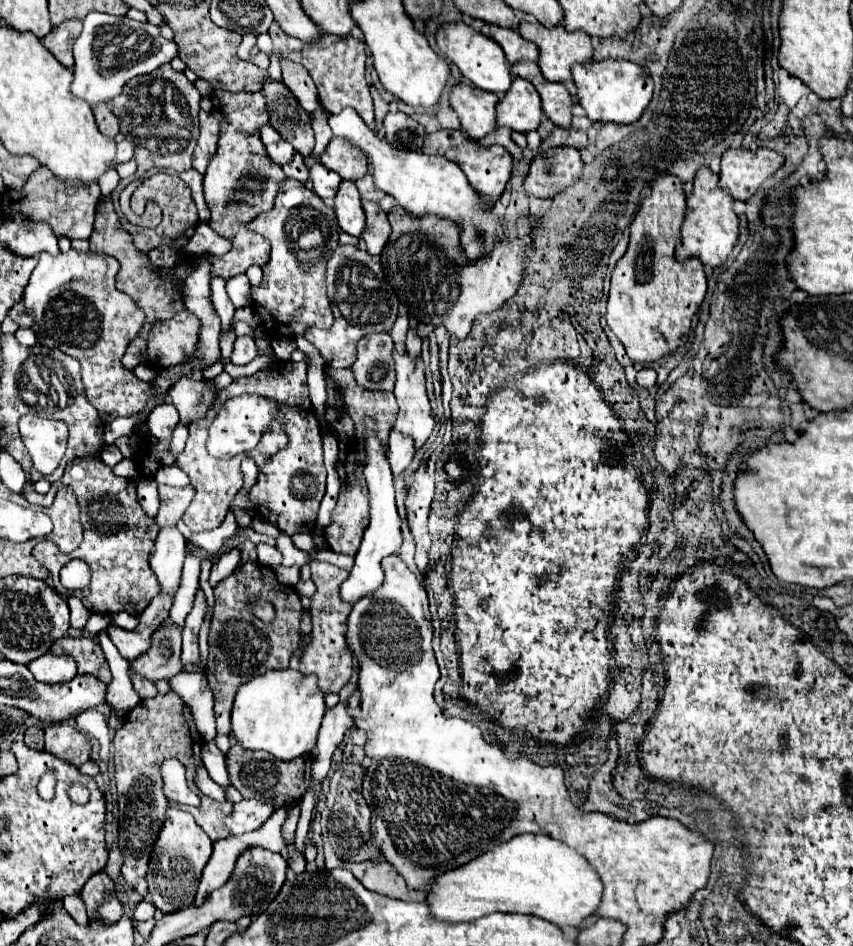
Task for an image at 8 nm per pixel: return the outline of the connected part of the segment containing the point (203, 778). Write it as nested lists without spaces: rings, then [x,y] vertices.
[[[200,768],[198,774],[196,774],[196,782],[198,782],[198,788],[202,790],[202,794],[208,794],[210,798],[218,800],[218,802],[224,802],[226,800],[226,790],[222,786],[218,786],[216,782],[210,780],[206,768]]]

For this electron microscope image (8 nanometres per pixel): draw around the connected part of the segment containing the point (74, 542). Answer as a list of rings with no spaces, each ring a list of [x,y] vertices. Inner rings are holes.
[[[70,487],[60,488],[56,500],[44,512],[52,518],[54,530],[46,536],[56,542],[62,552],[72,552],[82,542],[82,520],[80,502]]]

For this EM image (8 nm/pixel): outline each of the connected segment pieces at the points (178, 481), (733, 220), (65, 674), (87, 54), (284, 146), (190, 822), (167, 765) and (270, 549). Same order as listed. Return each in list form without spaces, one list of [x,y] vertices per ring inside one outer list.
[[[174,464],[174,466],[164,466],[162,470],[158,470],[156,482],[158,484],[168,484],[168,486],[173,487],[184,487],[184,484],[190,482],[190,479]]]
[[[700,168],[694,178],[694,190],[688,198],[686,218],[682,224],[682,242],[676,248],[678,262],[684,262],[690,256],[696,256],[706,268],[720,268],[726,264],[728,254],[738,242],[738,216],[734,212],[734,198],[730,192],[718,186],[718,174],[710,168]]]
[[[48,652],[42,658],[30,662],[28,670],[34,674],[38,682],[62,684],[70,682],[70,678],[76,676],[76,662],[70,656],[54,656]]]
[[[90,12],[84,18],[84,28],[74,42],[74,82],[72,92],[84,98],[90,106],[108,102],[118,96],[124,84],[140,74],[150,74],[158,66],[178,56],[174,40],[160,36],[158,26],[134,22],[126,16],[110,16],[102,12]]]
[[[280,140],[276,144],[270,144],[270,146],[266,146],[266,150],[268,150],[270,160],[276,162],[276,164],[280,164],[280,166],[286,164],[286,162],[290,162],[292,156],[294,156],[294,148],[286,140]]]
[[[170,804],[164,826],[162,826],[156,846],[152,850],[150,870],[146,876],[148,890],[150,890],[148,900],[162,914],[170,914],[174,910],[192,906],[202,870],[204,870],[206,862],[210,860],[210,854],[212,854],[212,840],[208,838],[208,834],[194,822],[192,814],[180,812],[176,808],[176,804]]]
[[[165,760],[160,771],[164,778],[164,792],[170,802],[200,802],[200,796],[194,790],[190,790],[186,782],[186,768],[179,760]]]
[[[260,542],[258,546],[256,546],[256,552],[258,552],[258,562],[260,564],[264,564],[264,566],[270,566],[270,568],[278,568],[280,566],[280,562],[282,562],[282,554],[274,548],[274,546],[270,546],[270,544],[266,544],[266,542]]]

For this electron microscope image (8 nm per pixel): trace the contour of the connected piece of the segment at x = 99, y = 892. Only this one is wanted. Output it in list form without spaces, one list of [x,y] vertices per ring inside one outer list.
[[[104,872],[94,874],[82,888],[80,896],[90,914],[90,922],[98,916],[100,922],[114,924],[124,914],[124,904],[120,902],[120,898],[116,894],[116,886]]]

